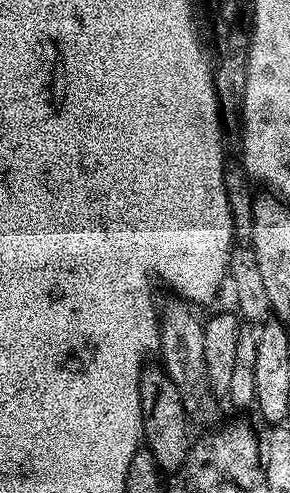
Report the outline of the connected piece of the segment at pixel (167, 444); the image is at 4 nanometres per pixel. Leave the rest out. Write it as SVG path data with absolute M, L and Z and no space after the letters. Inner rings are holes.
M146 366L141 369L139 382L139 402L141 403L141 434L144 447L155 458L158 469L162 473L176 474L183 466L191 447L189 428L191 421L183 410L183 398L179 398L179 390L175 390L175 382L160 366Z

